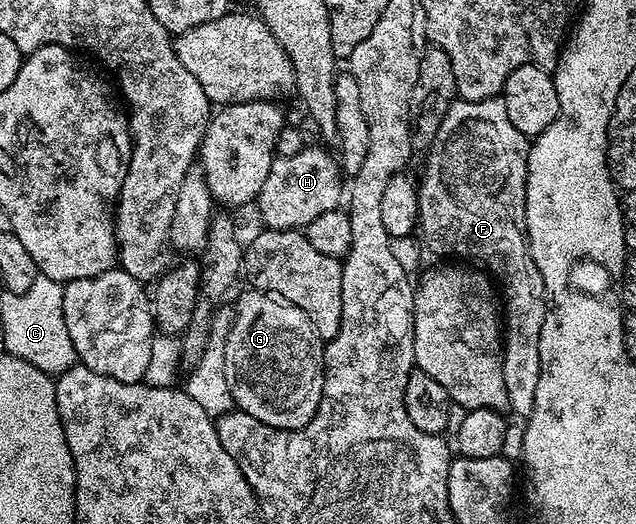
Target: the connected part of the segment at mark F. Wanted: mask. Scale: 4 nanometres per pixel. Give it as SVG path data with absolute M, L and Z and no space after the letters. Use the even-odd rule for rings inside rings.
M456 99L451 102L430 149L426 150L427 166L423 169L423 178L418 178L417 181L417 229L420 234L423 232L423 241L427 244L428 251L439 257L451 257L447 259L468 257L471 261L480 261L484 265L480 266L501 286L501 293L505 298L505 336L501 341L505 391L510 412L515 412L520 419L530 417L533 411L533 399L537 395L539 378L539 336L549 304L543 276L531 257L531 246L527 243L528 148L529 139L521 135L521 131L517 131L513 123L509 123L509 115L502 99Z

